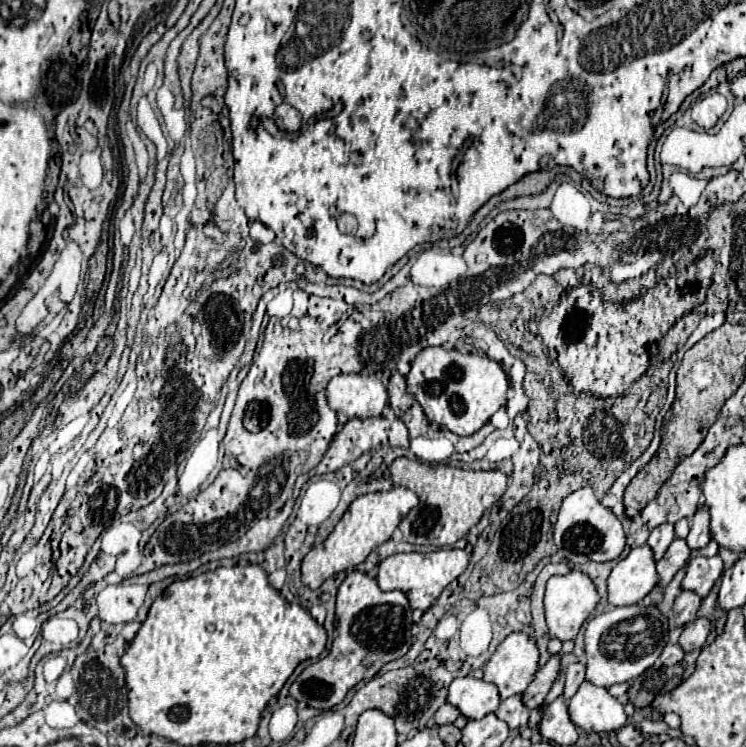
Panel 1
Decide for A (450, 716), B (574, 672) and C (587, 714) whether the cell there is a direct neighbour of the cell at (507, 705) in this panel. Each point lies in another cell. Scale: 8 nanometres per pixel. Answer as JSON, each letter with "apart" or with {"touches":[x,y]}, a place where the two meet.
{"A":"apart","B":"apart","C":"apart"}

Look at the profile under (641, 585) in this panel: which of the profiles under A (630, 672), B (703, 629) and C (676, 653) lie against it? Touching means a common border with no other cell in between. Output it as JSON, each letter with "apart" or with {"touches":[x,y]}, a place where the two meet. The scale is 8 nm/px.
{"A":{"touches":[625,605]},"B":"apart","C":"apart"}

